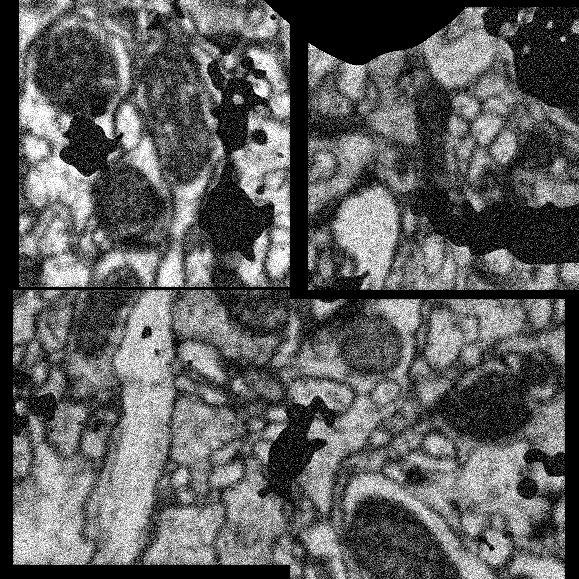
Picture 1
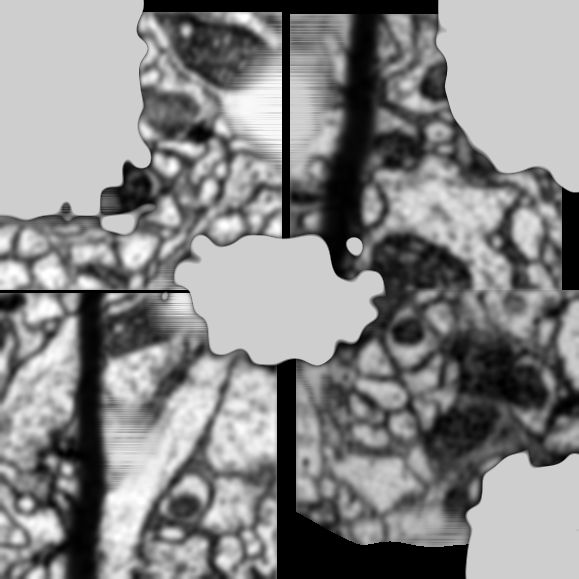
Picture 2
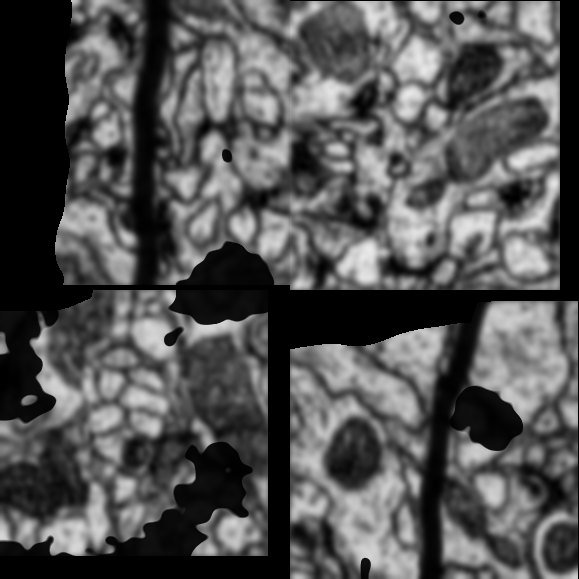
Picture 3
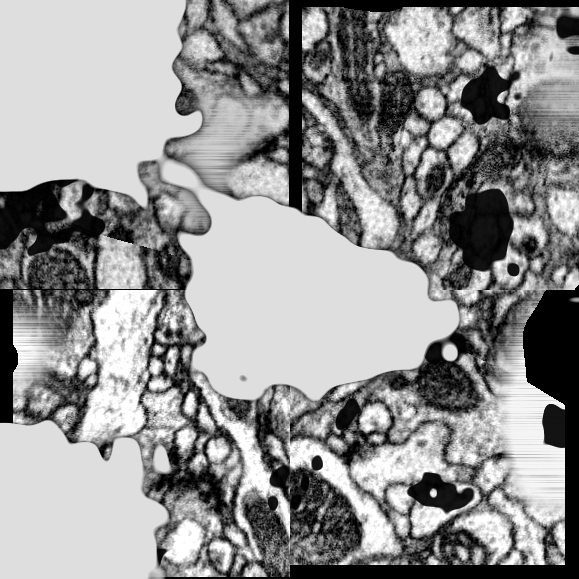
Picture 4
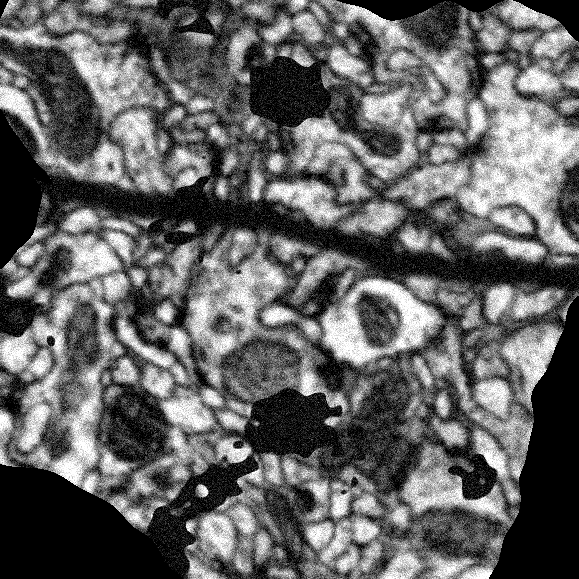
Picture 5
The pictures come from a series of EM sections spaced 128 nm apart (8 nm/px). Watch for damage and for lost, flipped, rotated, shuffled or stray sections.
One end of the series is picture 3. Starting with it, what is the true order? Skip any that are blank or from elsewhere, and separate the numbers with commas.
3, 5, 2, 1, 4

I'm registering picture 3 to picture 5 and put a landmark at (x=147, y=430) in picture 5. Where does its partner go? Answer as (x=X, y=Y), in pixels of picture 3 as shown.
(x=460, y=64)

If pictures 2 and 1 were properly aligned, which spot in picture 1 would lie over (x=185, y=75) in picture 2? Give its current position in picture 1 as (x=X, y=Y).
(x=438, y=528)

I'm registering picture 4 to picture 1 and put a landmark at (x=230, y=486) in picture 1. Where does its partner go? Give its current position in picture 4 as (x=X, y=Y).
(x=170, y=482)

